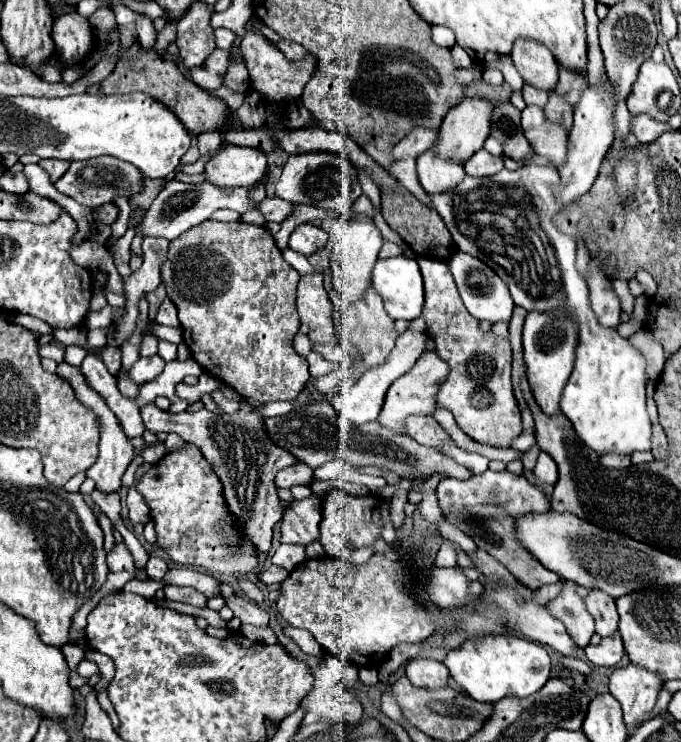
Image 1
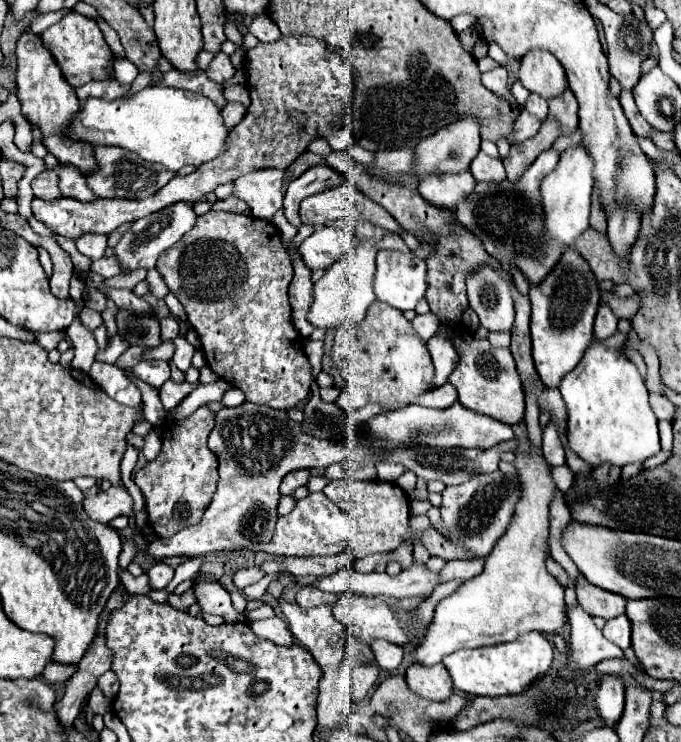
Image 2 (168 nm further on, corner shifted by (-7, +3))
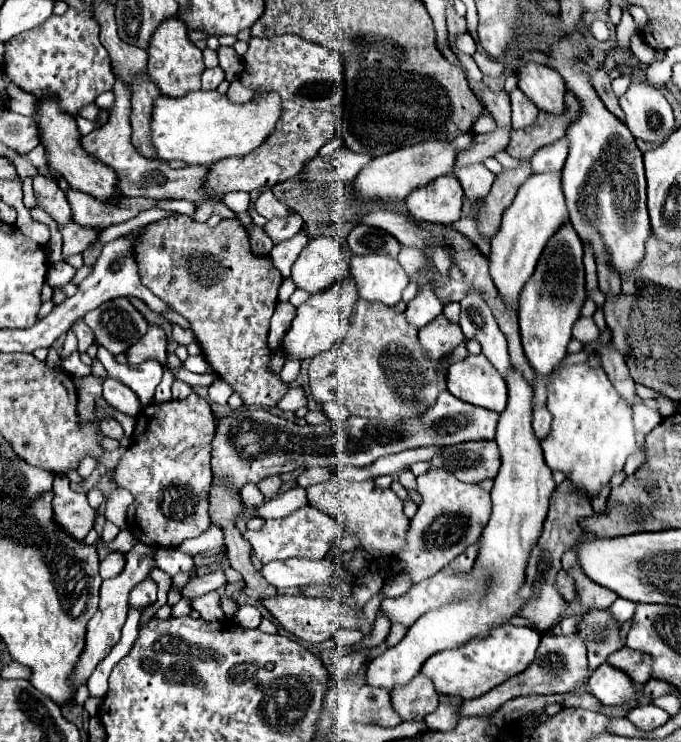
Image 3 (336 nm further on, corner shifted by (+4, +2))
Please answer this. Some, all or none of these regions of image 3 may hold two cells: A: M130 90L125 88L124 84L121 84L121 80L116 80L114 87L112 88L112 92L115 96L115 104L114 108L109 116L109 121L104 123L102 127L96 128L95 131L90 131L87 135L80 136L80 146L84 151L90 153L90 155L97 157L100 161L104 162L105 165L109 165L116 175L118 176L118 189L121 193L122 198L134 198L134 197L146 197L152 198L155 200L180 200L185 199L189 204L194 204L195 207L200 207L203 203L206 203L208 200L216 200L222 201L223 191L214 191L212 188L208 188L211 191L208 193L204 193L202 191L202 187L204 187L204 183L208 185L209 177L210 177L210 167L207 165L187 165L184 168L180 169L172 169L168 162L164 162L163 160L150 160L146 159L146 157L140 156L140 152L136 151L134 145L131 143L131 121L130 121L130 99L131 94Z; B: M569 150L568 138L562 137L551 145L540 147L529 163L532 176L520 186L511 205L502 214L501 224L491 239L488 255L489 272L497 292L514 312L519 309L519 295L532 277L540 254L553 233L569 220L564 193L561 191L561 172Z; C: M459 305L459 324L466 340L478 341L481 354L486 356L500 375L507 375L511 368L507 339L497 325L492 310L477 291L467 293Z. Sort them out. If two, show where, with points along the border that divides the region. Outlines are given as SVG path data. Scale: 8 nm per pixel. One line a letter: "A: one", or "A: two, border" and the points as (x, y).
A: one
B: two, border (559, 171), (545, 172), (532, 174)
C: one

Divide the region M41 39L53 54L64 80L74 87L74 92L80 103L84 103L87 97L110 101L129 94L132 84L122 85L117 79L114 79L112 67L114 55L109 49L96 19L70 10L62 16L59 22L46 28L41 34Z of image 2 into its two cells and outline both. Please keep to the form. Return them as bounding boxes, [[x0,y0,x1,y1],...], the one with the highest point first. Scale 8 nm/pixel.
[[41,10,114,86],[74,79,132,103]]

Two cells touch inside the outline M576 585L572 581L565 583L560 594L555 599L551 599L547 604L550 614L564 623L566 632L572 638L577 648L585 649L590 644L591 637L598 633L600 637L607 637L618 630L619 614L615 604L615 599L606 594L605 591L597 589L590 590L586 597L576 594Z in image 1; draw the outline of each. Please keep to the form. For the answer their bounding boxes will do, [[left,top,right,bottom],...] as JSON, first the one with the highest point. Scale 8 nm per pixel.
[[547,581,595,649],[583,589,619,637]]

